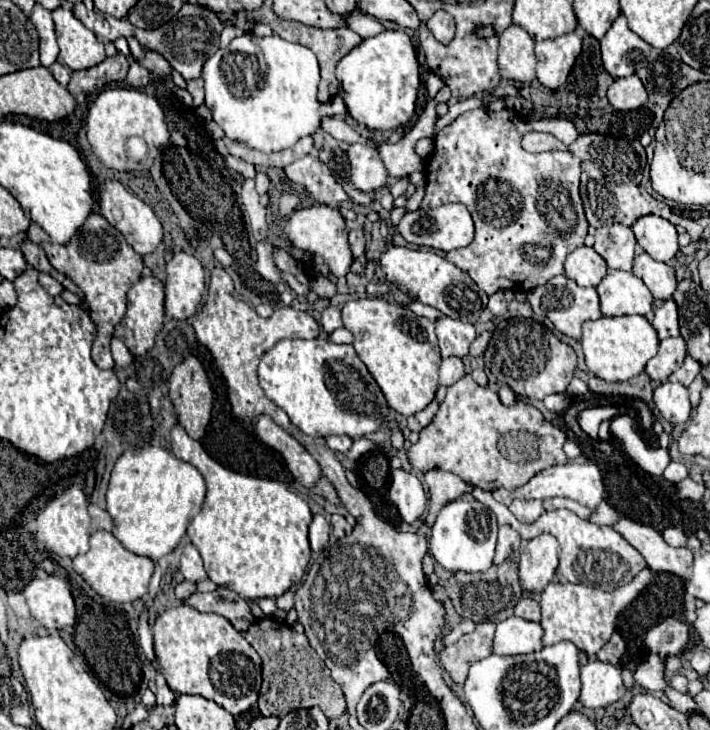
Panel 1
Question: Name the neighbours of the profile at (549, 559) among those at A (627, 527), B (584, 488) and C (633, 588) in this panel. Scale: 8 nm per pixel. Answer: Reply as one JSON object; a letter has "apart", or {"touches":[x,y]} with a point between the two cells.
{"A":"apart","B":"apart","C":{"touches":[547,585]}}

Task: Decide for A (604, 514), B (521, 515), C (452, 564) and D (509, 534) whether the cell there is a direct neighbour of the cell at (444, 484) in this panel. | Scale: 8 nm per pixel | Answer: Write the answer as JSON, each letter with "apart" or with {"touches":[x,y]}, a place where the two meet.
{"A":"apart","B":"apart","C":{"touches":[443,506]},"D":"apart"}

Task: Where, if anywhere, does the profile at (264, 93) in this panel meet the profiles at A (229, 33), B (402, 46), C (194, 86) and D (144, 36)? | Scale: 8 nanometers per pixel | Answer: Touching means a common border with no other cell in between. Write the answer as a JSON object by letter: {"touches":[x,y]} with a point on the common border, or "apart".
{"A":{"touches":[232,39]},"B":{"touches":[345,104]},"C":{"touches":[203,89]},"D":{"touches":[205,61]}}

